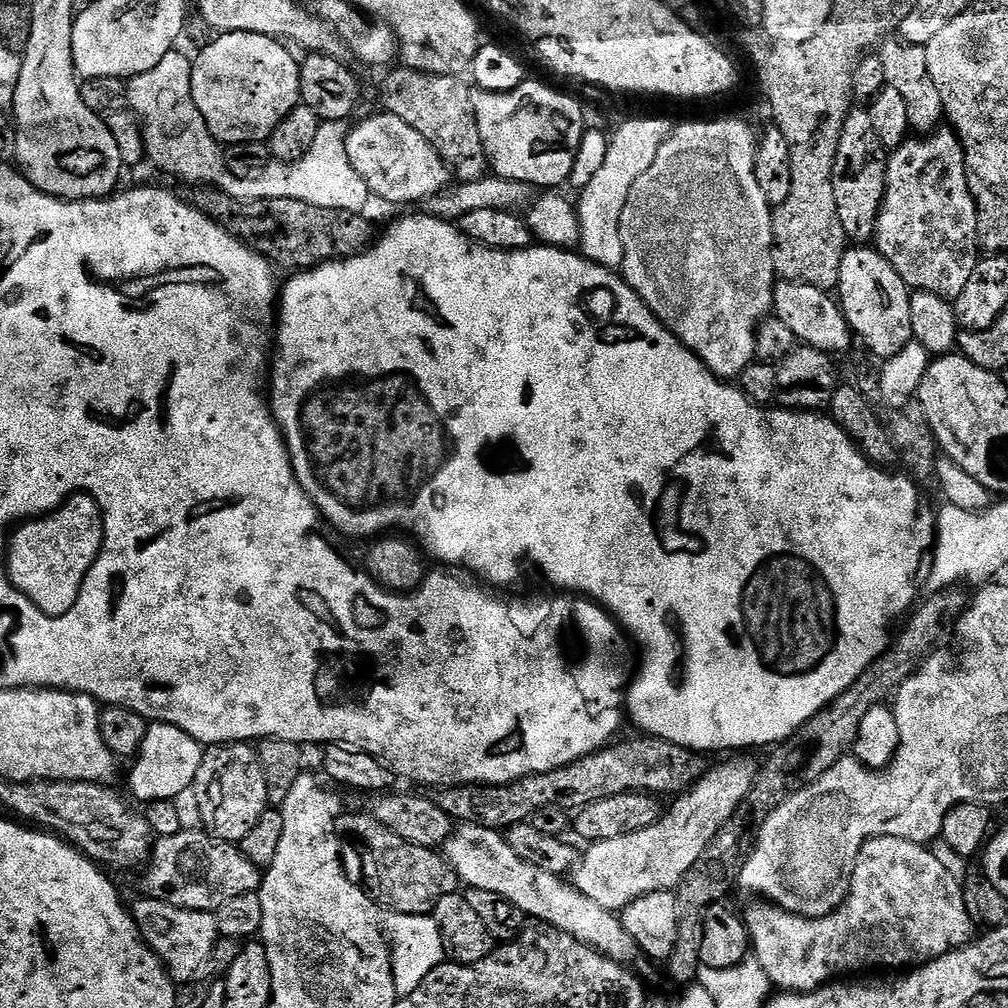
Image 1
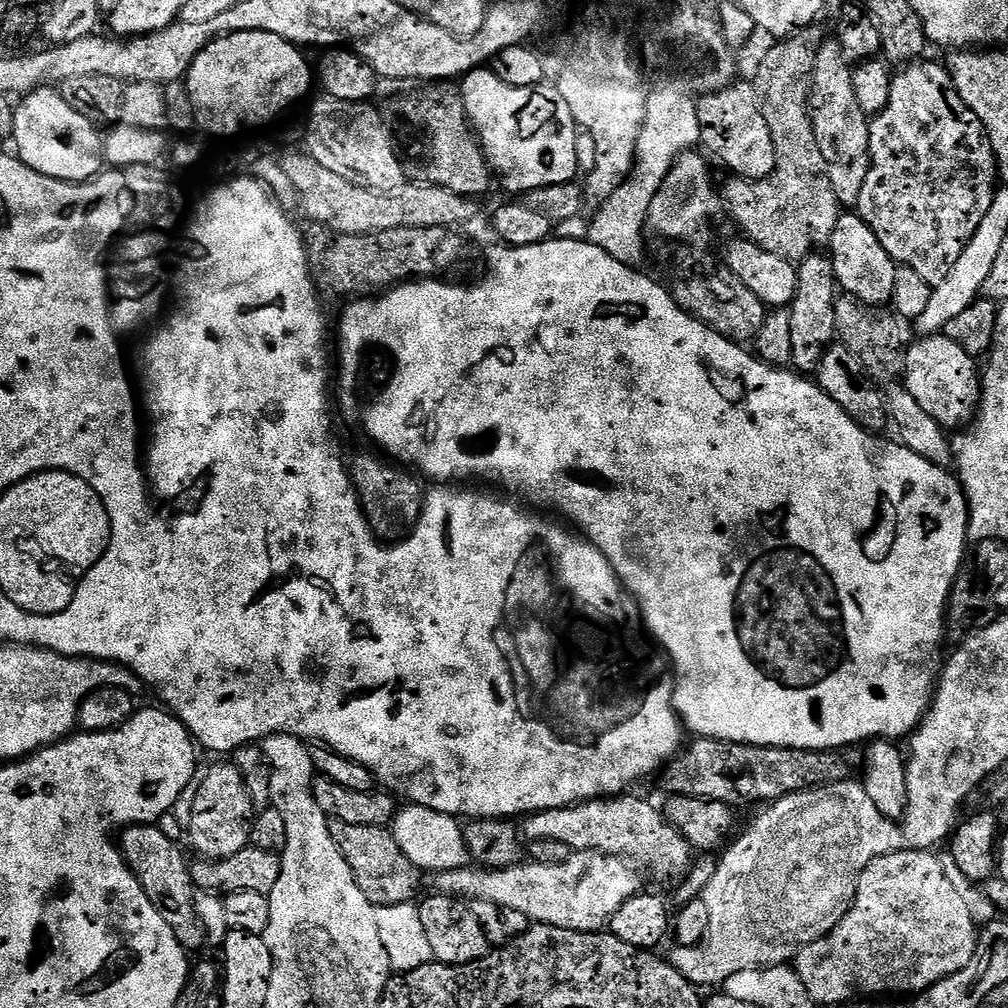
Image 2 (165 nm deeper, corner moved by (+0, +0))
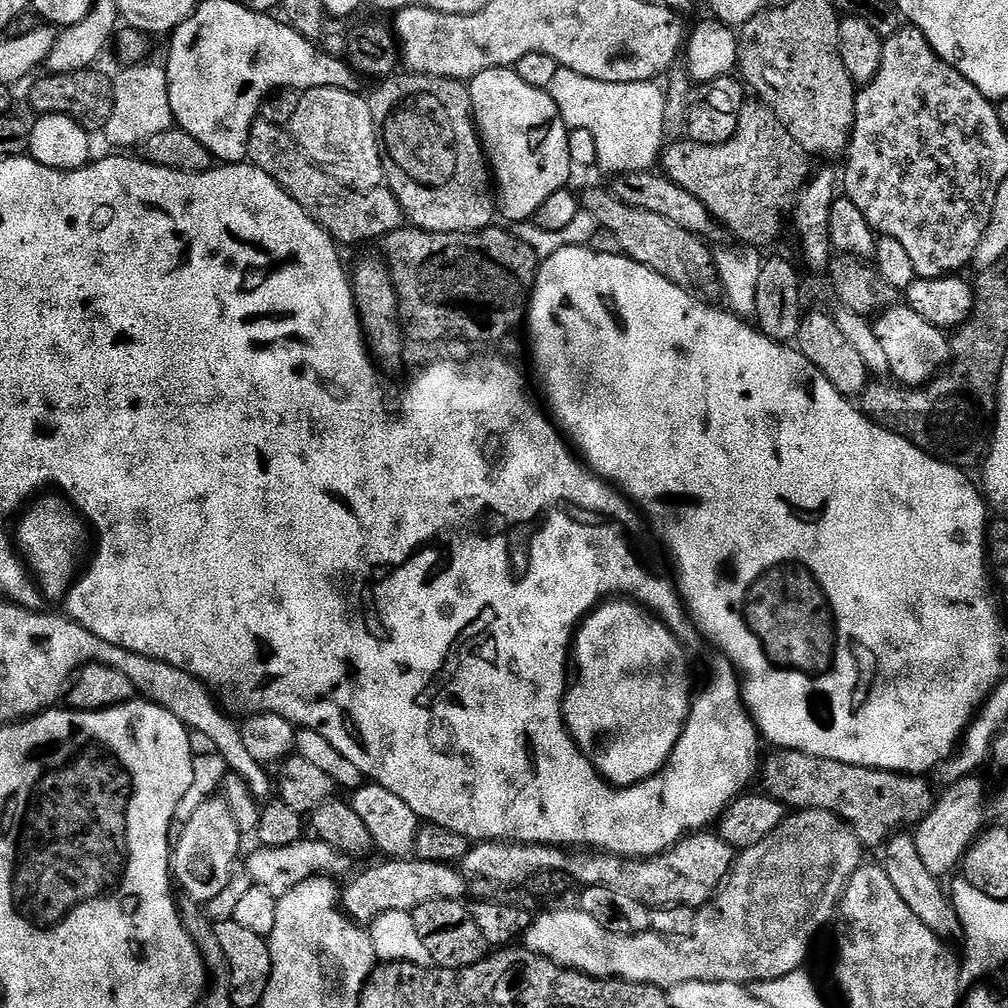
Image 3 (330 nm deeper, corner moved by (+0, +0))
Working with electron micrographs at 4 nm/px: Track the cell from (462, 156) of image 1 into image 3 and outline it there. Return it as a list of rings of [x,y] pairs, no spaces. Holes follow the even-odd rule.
[[[393,74],[379,81],[367,101],[383,155],[400,175],[386,180],[386,187],[396,195],[407,223],[424,232],[481,232],[483,228],[493,227],[494,180],[484,146],[474,129],[468,84],[463,80],[447,80],[444,76],[400,75]]]

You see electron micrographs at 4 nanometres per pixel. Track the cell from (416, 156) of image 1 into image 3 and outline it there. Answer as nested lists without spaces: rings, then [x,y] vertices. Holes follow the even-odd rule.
[[[312,88],[303,93],[290,125],[290,139],[317,168],[345,188],[372,186],[382,164],[382,145],[367,99],[344,88]]]

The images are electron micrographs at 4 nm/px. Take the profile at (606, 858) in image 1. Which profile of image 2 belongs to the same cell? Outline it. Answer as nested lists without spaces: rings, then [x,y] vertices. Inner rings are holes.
[[[572,852],[569,857],[561,864],[521,862],[512,868],[489,870],[469,866],[438,872],[434,876],[435,891],[468,902],[498,902],[500,906],[510,906],[510,910],[526,914],[529,922],[562,926],[579,932],[599,932],[611,921],[618,906],[637,895],[642,885],[632,873],[633,865],[621,857],[608,856],[604,852]]]

